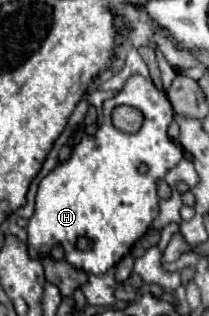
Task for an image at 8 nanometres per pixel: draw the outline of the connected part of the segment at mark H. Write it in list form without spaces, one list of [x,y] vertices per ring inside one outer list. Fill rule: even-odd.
[[[130,76],[124,84],[124,90],[118,92],[114,98],[104,102],[104,124],[98,126],[96,134],[88,134],[82,138],[78,146],[74,146],[72,156],[66,162],[60,162],[52,172],[48,172],[36,192],[36,206],[34,216],[28,222],[28,254],[30,258],[40,258],[56,244],[64,248],[64,260],[74,266],[76,270],[84,270],[86,274],[104,274],[114,264],[118,264],[128,250],[134,246],[136,240],[144,236],[152,220],[158,216],[158,194],[156,194],[156,180],[164,178],[164,174],[174,168],[182,160],[182,148],[168,138],[168,126],[174,120],[172,106],[168,98],[156,90],[156,86],[142,78],[142,76]],[[116,106],[134,106],[142,112],[144,124],[136,134],[124,134],[118,128],[114,128],[110,114]],[[140,164],[148,166],[146,174],[140,174]],[[80,236],[86,236],[92,244],[88,250],[78,250],[76,240]]]

